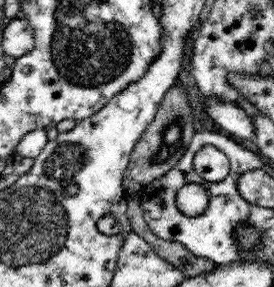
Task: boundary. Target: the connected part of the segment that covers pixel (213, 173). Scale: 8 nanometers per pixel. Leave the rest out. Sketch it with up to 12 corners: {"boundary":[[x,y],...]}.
{"boundary":[[214,146],[194,156],[204,180],[218,182],[230,173],[229,159]]}

